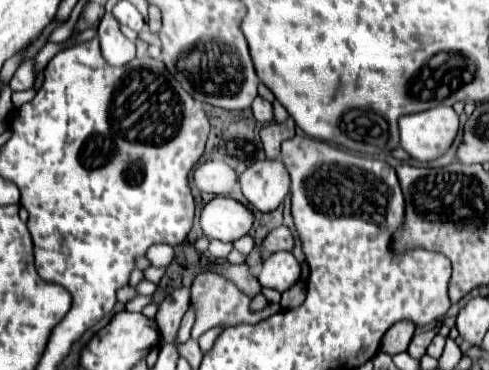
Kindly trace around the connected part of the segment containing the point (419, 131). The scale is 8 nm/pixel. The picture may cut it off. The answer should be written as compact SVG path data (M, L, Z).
M449 106L399 118L401 148L419 162L441 158L459 132L459 116Z

